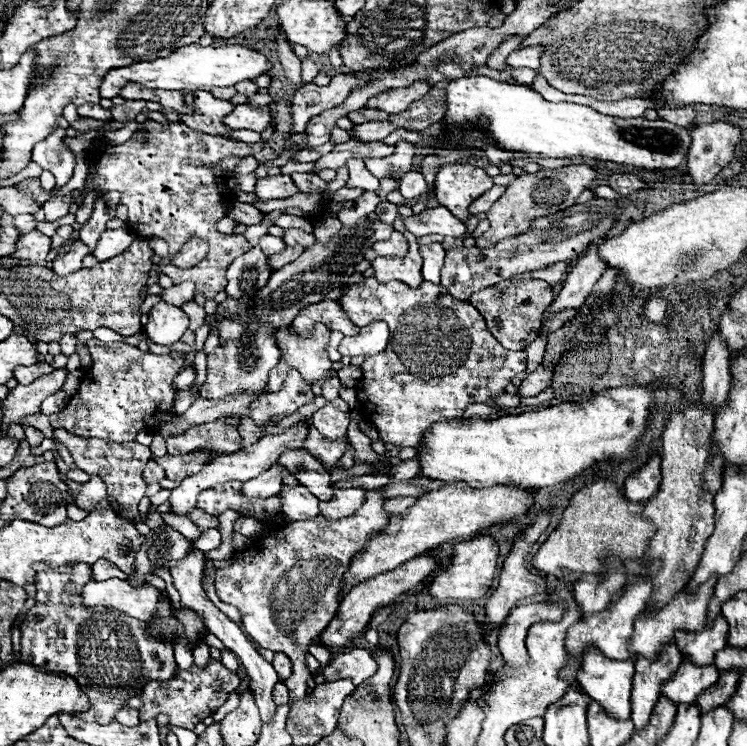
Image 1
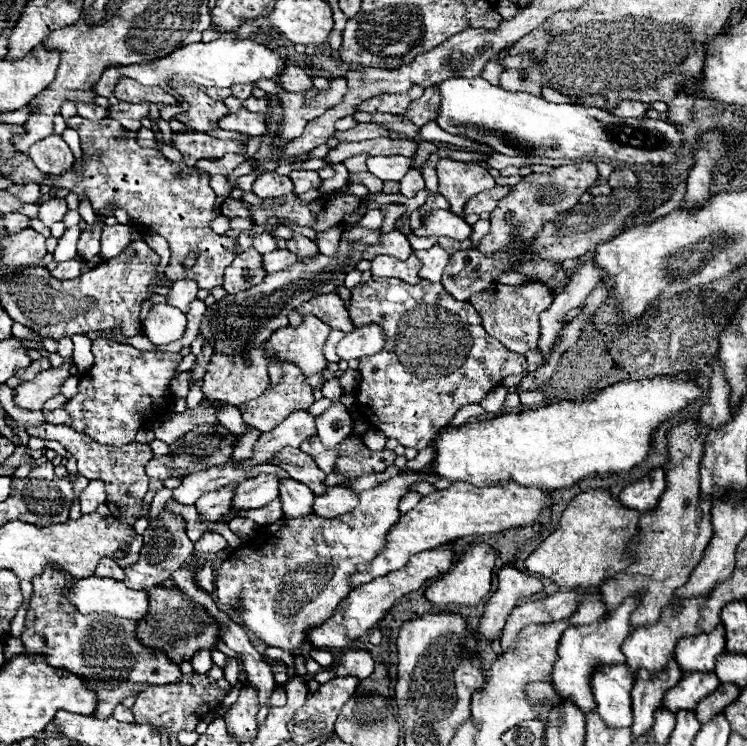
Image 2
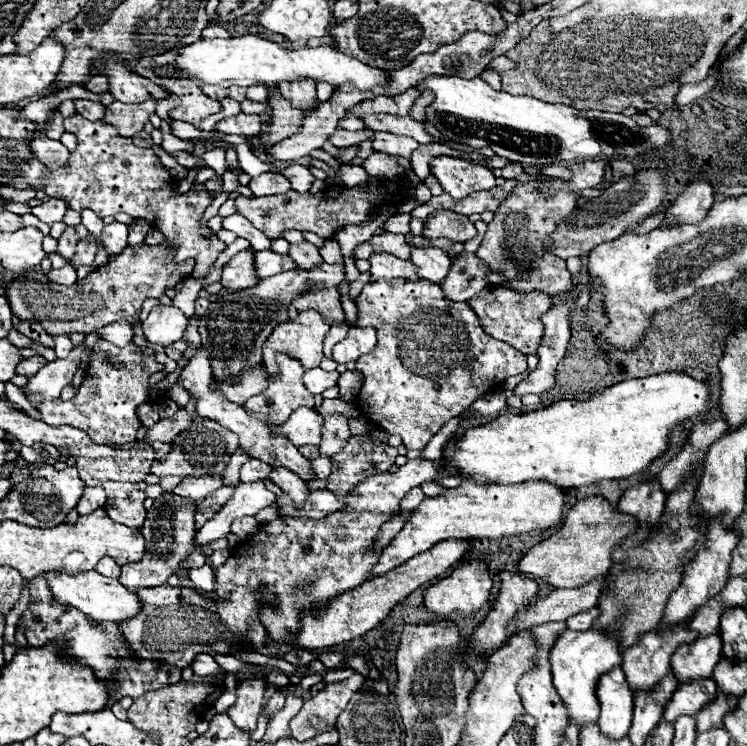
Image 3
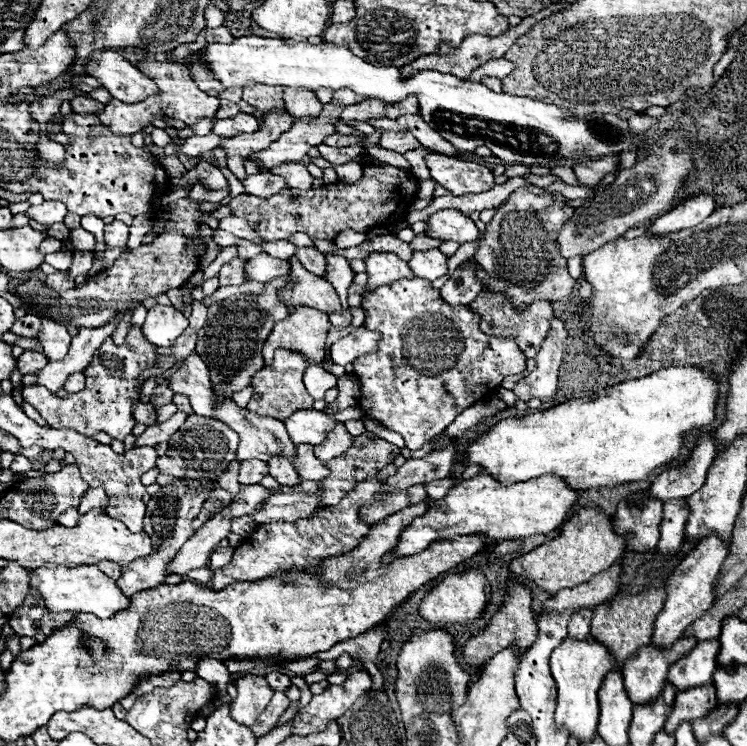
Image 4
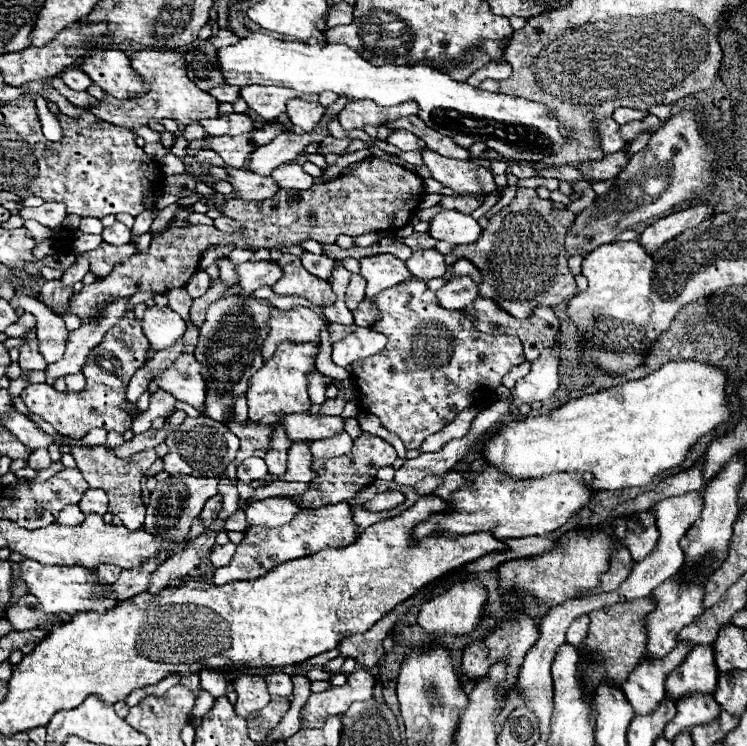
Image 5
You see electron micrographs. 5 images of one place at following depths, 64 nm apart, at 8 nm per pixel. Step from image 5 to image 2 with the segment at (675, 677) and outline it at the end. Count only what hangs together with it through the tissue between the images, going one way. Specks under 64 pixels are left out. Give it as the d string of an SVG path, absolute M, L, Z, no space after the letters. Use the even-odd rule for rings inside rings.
M716 626L712 634L698 634L696 638L680 638L674 656L682 672L710 672L716 666L716 656L726 648L724 626Z

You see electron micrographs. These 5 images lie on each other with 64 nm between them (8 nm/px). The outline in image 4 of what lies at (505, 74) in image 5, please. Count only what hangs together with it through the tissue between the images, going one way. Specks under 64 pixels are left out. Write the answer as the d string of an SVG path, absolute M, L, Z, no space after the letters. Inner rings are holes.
M500 58L500 60L494 60L494 62L486 62L484 68L478 68L478 70L470 76L470 80L472 80L472 82L480 82L484 76L506 78L512 70L514 70L514 64L508 62L508 60L504 60L504 58Z

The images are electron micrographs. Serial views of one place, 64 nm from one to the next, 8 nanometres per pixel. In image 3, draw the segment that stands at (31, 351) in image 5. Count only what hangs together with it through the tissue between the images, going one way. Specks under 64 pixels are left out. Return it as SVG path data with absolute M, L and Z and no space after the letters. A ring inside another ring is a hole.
M34 356L34 358L24 358L22 360L22 364L20 366L16 366L16 374L20 374L20 376L34 376L40 368L44 368L48 364L48 360L46 358L42 358L42 356Z

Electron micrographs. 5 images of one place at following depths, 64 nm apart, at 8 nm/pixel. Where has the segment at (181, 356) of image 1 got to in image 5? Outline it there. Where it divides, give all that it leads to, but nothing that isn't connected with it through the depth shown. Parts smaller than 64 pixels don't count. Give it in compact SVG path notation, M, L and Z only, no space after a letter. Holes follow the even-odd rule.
M128 310L126 316L120 318L118 326L108 332L108 338L104 338L104 342L90 352L82 368L86 376L86 388L82 392L58 392L46 383L30 384L22 392L22 400L34 414L50 422L58 434L82 438L92 428L104 428L106 432L114 430L118 434L124 434L132 428L132 416L120 406L126 402L126 390L132 374L148 362L148 350L150 346L140 330L140 322L134 318L132 310Z

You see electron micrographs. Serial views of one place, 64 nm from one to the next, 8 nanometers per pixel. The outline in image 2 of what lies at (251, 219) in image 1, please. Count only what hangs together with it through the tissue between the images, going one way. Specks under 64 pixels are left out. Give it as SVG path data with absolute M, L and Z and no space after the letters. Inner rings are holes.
M228 198L228 200L222 204L220 210L222 210L222 214L228 216L228 218L248 218L248 220L250 220L250 210L248 210L246 202Z

